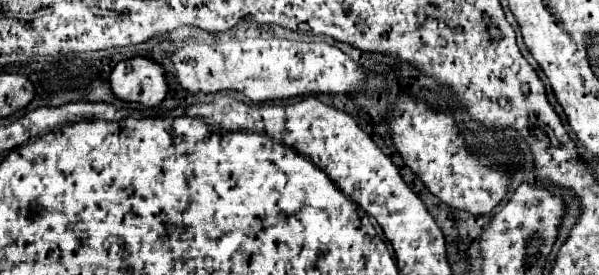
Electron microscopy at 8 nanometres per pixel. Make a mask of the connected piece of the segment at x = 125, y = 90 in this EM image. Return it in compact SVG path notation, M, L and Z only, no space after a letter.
M146 57L120 61L110 73L110 89L118 99L136 101L146 107L160 105L168 93L162 67Z

